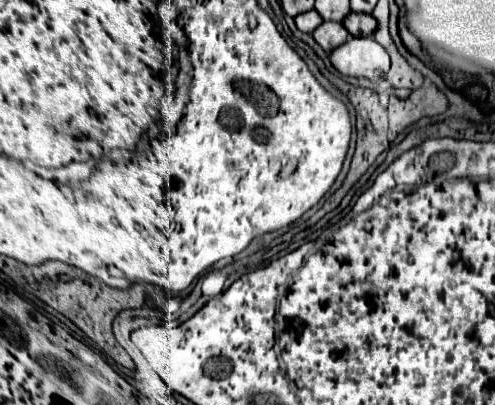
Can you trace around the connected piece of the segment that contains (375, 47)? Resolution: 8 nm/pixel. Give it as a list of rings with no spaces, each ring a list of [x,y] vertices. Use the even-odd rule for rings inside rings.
[[[349,38],[341,48],[335,48],[331,64],[343,76],[377,80],[389,72],[391,58],[373,38]]]

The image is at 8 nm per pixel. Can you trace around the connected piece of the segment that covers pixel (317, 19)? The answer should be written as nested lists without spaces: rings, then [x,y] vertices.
[[[309,10],[309,12],[295,16],[295,24],[301,32],[313,32],[315,28],[319,28],[323,24],[323,18],[319,16],[317,10]]]

